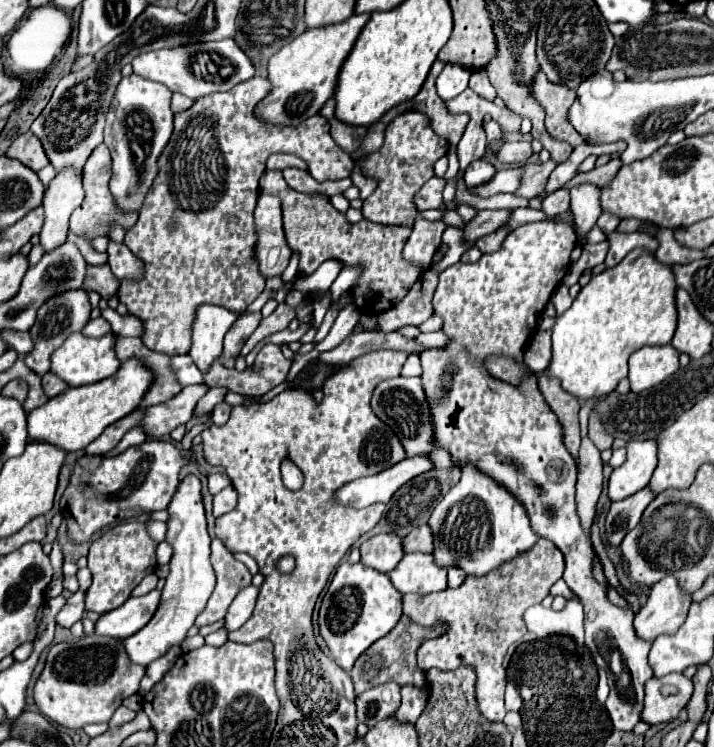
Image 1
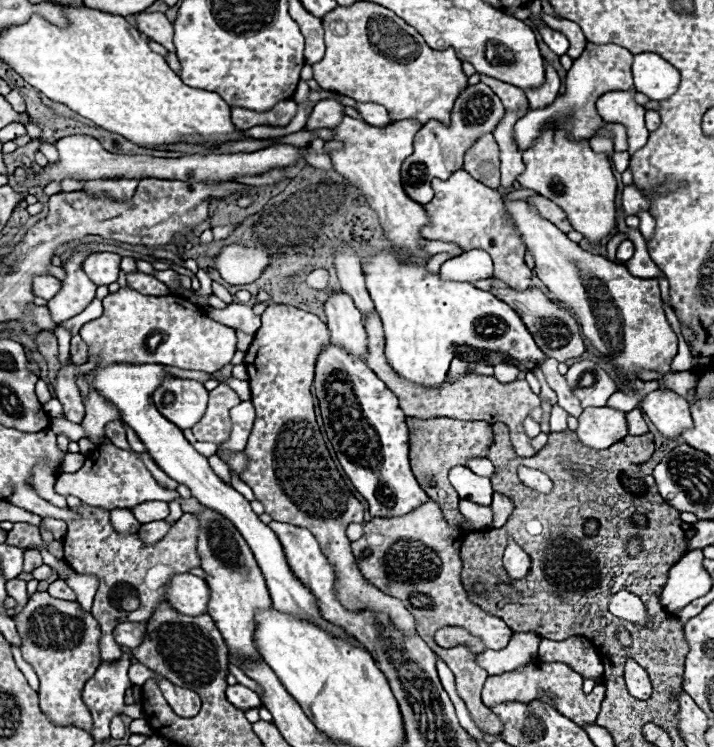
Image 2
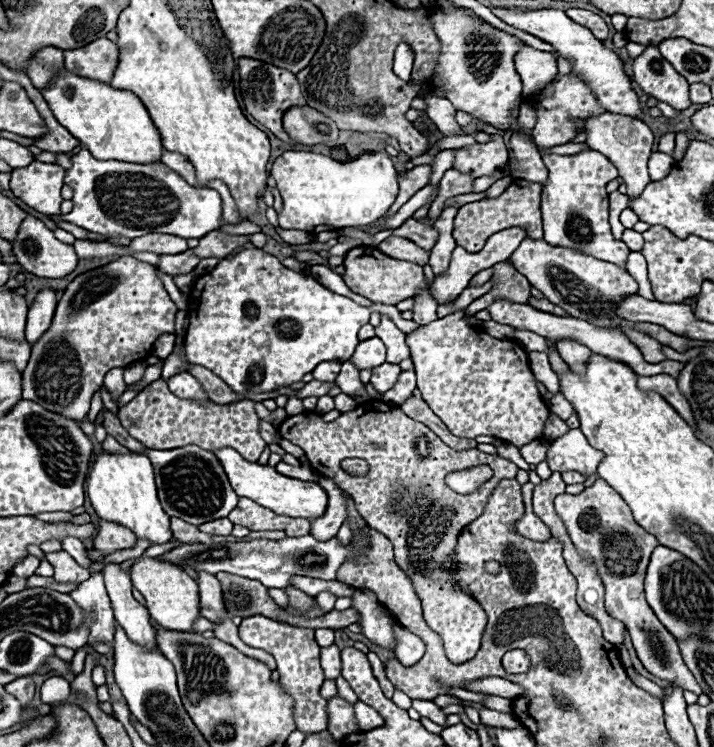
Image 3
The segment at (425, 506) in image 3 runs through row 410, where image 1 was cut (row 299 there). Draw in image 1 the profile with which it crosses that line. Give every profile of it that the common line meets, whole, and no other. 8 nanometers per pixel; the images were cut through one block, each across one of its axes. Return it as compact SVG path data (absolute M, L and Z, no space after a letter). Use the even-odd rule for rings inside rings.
M266 170L260 180L260 190L264 194L274 194L282 198L282 212L284 212L284 232L288 246L292 252L298 252L298 278L306 278L316 272L316 268L326 260L336 260L342 266L362 266L362 274L358 276L356 284L350 288L352 304L360 312L368 314L382 314L388 308L396 306L418 280L422 268L414 262L404 260L402 248L412 234L412 228L404 226L382 226L370 220L360 220L358 224L350 224L344 220L344 214L334 210L324 196L306 196L288 188L282 172ZM358 290L368 290L364 296L366 304L358 304Z

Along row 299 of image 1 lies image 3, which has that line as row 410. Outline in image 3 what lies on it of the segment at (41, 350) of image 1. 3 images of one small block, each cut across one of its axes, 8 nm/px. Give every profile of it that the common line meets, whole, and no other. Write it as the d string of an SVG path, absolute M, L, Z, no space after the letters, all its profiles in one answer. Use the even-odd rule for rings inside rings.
M132 256L76 276L64 290L48 332L32 344L30 362L22 374L22 398L82 420L106 372L144 360L160 334L174 332L176 310L156 276L156 266Z

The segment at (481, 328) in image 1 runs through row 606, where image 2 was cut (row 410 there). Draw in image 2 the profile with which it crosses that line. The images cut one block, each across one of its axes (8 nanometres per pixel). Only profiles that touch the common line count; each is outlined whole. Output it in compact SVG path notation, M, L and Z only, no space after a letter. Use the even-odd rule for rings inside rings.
M584 408L578 418L576 430L584 446L604 450L628 436L626 412L616 412L614 408Z

